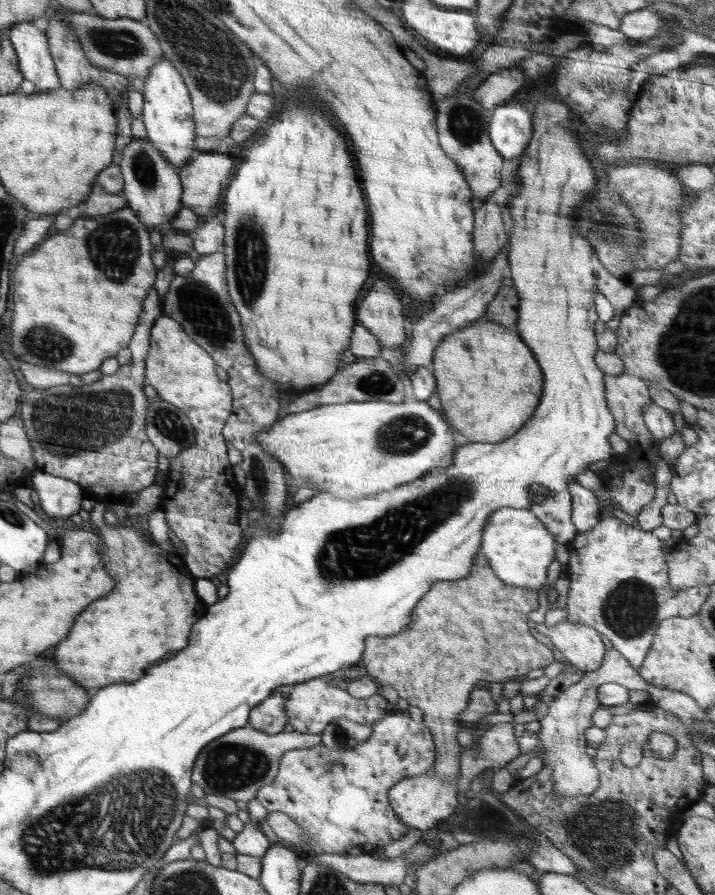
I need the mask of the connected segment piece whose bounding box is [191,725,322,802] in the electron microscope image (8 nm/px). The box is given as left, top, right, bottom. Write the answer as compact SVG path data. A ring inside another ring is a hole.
M248 725L236 728L204 745L193 764L191 780L198 784L206 795L229 796L235 801L248 802L255 798L259 788L274 780L281 756L285 752L296 748L312 748L321 743L320 734L283 731L269 735Z

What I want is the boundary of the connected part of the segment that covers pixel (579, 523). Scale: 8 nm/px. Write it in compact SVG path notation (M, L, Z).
M575 480L568 484L568 491L572 496L571 522L577 533L588 532L596 524L599 524L604 517L599 502L593 492L586 490Z

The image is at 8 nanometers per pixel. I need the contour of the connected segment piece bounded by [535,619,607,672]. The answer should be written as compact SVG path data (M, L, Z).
M564 619L550 627L538 623L535 632L538 637L559 650L558 657L564 656L584 672L596 670L607 651L600 633L587 624Z

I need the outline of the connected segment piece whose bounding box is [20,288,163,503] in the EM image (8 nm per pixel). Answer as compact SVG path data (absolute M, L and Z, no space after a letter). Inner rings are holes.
M152 288L143 303L134 338L127 346L133 358L130 364L92 384L35 389L21 399L20 418L37 469L76 482L96 502L110 503L126 493L140 493L152 487L159 471L159 450L152 445L145 428L147 408L154 400L148 396L147 356L152 325L163 314L161 306L162 298ZM82 454L88 454L88 464L80 464Z

